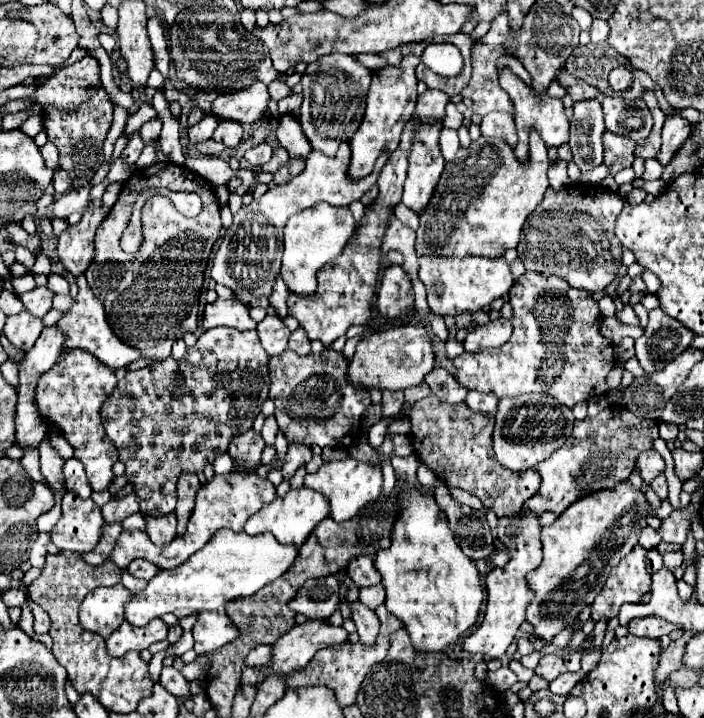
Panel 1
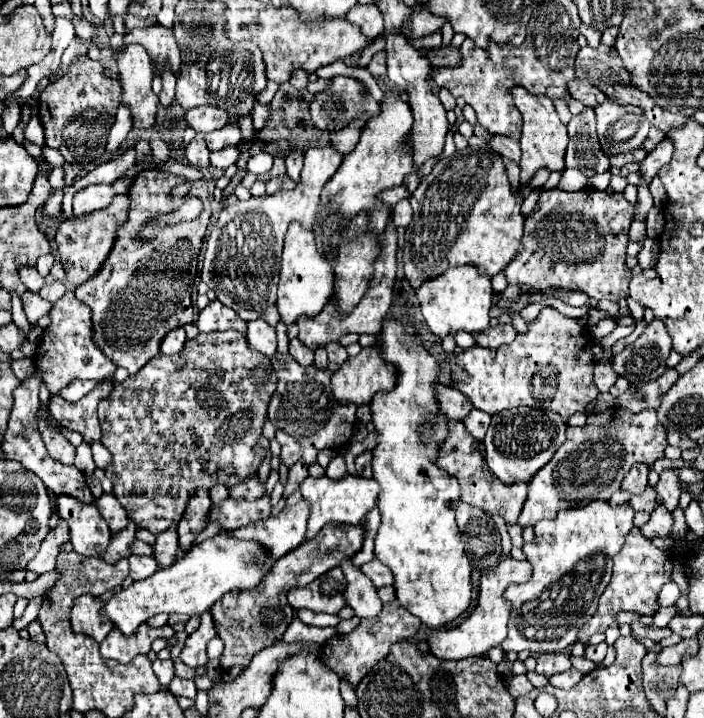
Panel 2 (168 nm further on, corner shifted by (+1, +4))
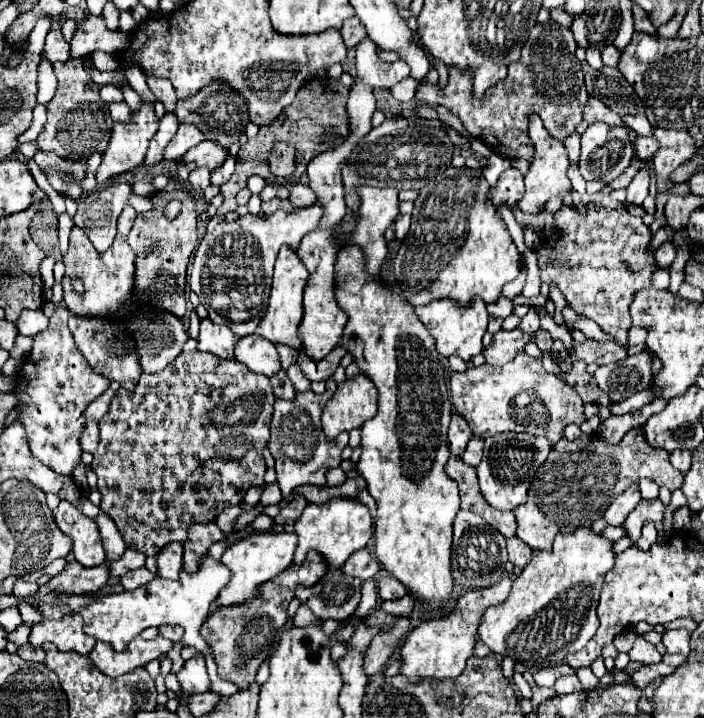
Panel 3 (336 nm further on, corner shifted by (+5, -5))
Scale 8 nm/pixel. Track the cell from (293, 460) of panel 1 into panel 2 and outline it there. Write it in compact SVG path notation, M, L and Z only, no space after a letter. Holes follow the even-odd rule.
M299 461L299 463L295 463L295 465L289 467L289 477L287 477L287 483L285 483L285 493L283 493L285 499L299 489L303 477L307 477L307 465L305 463Z

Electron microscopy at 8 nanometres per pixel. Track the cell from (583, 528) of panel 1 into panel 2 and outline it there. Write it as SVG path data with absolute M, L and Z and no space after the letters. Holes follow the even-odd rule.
M591 501L585 507L563 509L557 513L555 521L539 521L535 525L535 537L531 543L523 545L527 559L533 565L533 577L527 583L513 583L507 587L505 597L511 601L509 633L503 641L503 651L531 651L531 653L561 653L575 643L577 631L597 609L597 601L611 579L613 557L623 547L625 535L633 529L635 509L629 503L613 505L611 501Z

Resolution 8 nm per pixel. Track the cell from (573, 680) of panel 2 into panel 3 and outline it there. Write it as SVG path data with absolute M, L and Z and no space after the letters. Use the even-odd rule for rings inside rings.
M573 674L573 676L565 676L565 678L559 678L559 682L555 684L555 692L559 696L563 694L573 694L573 692L581 692L583 686L579 682L579 678Z

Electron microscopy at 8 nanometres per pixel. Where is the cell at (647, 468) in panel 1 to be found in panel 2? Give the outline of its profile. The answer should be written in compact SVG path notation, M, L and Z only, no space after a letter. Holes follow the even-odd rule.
M645 463L633 465L631 471L623 479L623 487L629 489L631 493L643 493L643 489L647 485L647 473L649 473L649 465L645 465Z

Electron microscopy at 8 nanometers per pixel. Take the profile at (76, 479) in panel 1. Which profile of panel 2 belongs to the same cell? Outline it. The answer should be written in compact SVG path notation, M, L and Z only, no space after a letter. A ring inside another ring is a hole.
M33 369L31 377L27 377L25 381L21 381L21 385L13 391L13 397L15 397L15 405L13 405L13 411L11 411L11 417L9 417L9 427L5 431L5 437L3 437L3 451L5 451L5 457L7 459L13 459L13 461L19 461L25 469L33 471L45 485L49 491L57 493L57 495L71 495L71 497L77 497L81 501L93 501L93 495L87 487L87 481L83 477L83 473L79 473L73 465L63 465L55 459L51 459L47 455L47 449L43 445L43 439L41 439L41 431L39 431L39 423L37 423L37 411L39 411L39 385L41 385L41 375L39 375L39 369Z

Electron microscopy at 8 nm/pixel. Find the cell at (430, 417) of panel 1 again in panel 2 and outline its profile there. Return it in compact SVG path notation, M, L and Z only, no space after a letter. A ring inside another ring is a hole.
M447 417L447 437L445 441L439 445L437 449L437 457L433 459L437 467L441 467L443 471L447 471L449 475L453 475L459 481L459 489L461 489L461 501L471 503L487 513L497 513L501 515L507 523L517 523L517 517L523 509L523 503L527 499L527 485L523 483L503 483L499 481L491 469L485 463L485 449L481 441L475 441L475 437L471 437L471 433L465 429L463 421L455 421Z

